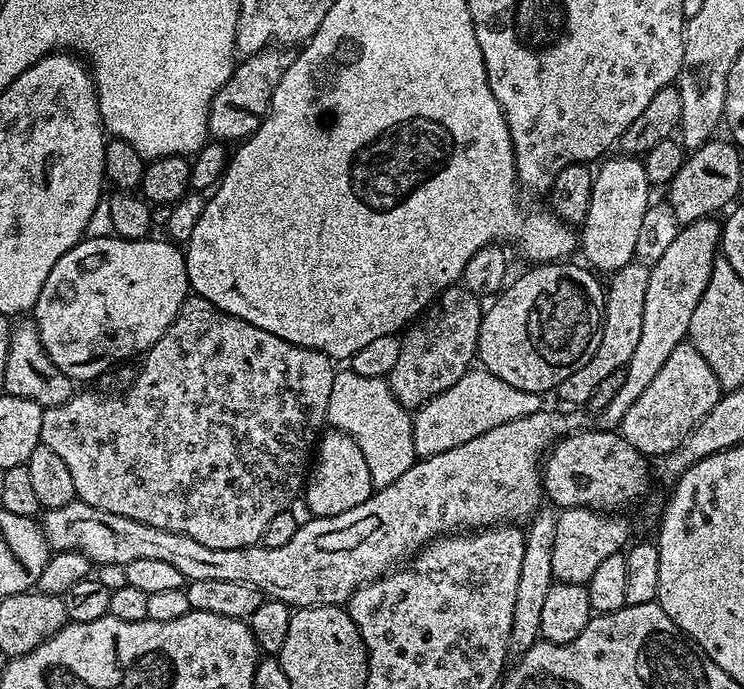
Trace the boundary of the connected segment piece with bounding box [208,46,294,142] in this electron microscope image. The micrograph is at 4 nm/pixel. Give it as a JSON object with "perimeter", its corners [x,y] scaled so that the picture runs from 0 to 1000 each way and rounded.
{"perimeter":[[[362,67],[339,81],[327,83],[319,91],[317,97],[312,100],[309,113],[298,125],[298,131],[293,131],[293,136],[288,136],[288,148],[282,148],[280,196],[286,205],[310,206],[309,203],[317,203],[316,206],[327,206],[343,194],[349,179],[360,167],[360,155],[368,142],[368,131],[374,131],[374,119],[379,119],[379,107],[384,107],[384,102],[392,94],[394,80],[391,68]]]}

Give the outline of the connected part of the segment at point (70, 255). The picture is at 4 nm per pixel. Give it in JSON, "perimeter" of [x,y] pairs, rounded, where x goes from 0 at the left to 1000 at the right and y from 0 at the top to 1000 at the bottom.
{"perimeter":[[[155,340],[114,345],[102,354],[67,392],[56,427],[46,448],[46,469],[56,491],[56,502],[67,514],[73,531],[98,554],[124,552],[155,536],[176,517],[187,518],[223,485],[234,467],[245,438],[255,428],[247,366],[224,347],[164,348]]]}

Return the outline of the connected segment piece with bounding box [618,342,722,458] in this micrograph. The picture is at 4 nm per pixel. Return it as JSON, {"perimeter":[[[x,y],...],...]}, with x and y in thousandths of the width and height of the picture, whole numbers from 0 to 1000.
{"perimeter":[[[929,496],[913,499],[906,514],[895,520],[890,537],[884,537],[879,554],[863,566],[858,583],[841,595],[841,607],[836,607],[831,626],[847,647],[852,647],[852,653],[868,665],[891,665],[925,634],[930,620],[960,595],[969,573],[965,549],[960,549],[960,537],[954,537],[949,520],[938,514]]]}

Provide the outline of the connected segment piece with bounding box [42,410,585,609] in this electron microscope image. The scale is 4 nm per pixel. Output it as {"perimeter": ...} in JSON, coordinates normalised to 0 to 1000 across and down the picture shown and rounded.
{"perimeter":[[[727,595],[710,605],[664,618],[663,623],[653,624],[640,636],[621,642],[597,657],[560,666],[551,682],[540,688],[540,694],[524,700],[524,705],[504,710],[500,720],[487,729],[487,734],[476,734],[476,740],[465,740],[460,746],[410,753],[399,765],[395,781],[384,787],[384,792],[359,795],[347,788],[315,798],[288,798],[288,792],[272,792],[272,787],[250,775],[218,769],[212,763],[196,763],[196,758],[185,758],[164,746],[148,746],[103,724],[89,734],[66,737],[58,745],[59,779],[70,801],[102,801],[129,821],[168,820],[185,810],[203,810],[235,821],[246,833],[249,843],[278,839],[325,845],[341,851],[356,866],[376,871],[394,884],[418,882],[422,877],[462,880],[489,848],[507,842],[509,836],[520,836],[534,821],[552,813],[581,784],[617,774],[620,769],[660,766],[668,761],[687,761],[700,758],[699,755],[704,758],[719,747],[728,731],[728,669],[737,652],[757,633],[766,633],[786,620],[784,597],[758,597],[763,598]]]}

